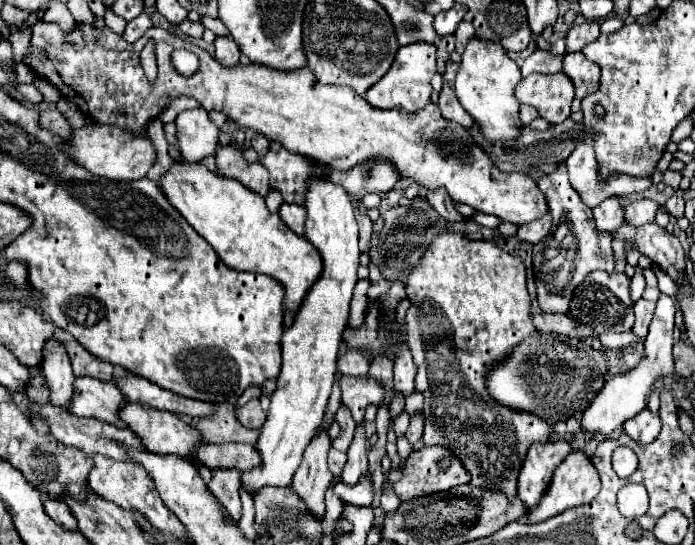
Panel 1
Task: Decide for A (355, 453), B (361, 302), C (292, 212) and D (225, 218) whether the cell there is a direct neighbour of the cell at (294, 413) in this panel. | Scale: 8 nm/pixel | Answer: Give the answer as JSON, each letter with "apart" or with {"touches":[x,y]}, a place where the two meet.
{"A":"apart","B":{"touches":[350,301]},"C":{"touches":[305,219]},"D":{"touches":[320,272]}}

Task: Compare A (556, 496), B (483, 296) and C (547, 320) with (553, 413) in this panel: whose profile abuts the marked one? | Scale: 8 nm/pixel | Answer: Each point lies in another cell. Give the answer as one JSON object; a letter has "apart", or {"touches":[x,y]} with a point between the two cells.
{"A":"apart","B":{"touches":[503,403]},"C":{"touches":[557,333]}}

